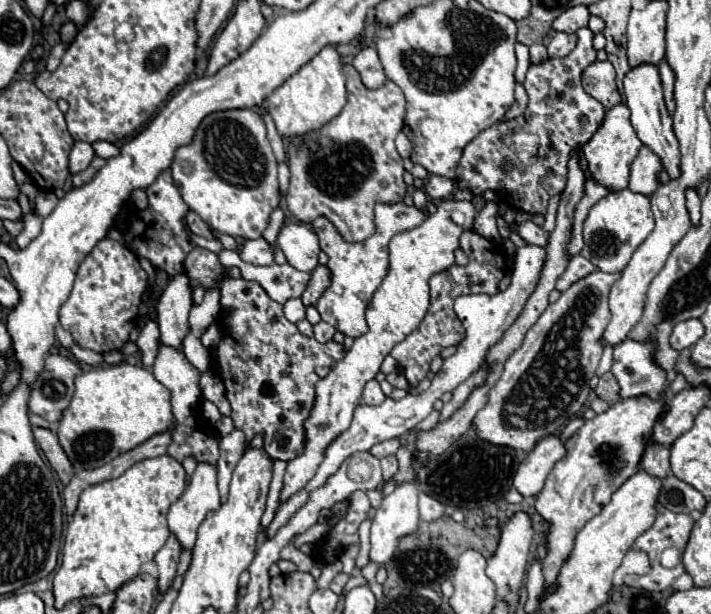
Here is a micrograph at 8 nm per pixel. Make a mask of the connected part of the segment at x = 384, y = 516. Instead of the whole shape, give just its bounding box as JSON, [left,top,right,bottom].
[370,482,418,564]

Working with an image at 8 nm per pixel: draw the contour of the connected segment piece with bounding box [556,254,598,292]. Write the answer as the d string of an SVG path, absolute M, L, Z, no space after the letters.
M582 254L572 256L568 268L564 270L564 274L562 274L562 276L558 278L558 282L556 282L556 290L560 290L560 292L568 290L574 282L578 282L578 280L584 278L584 276L588 276L588 274L594 272L594 270L598 270L598 268L596 268L590 260L586 260Z

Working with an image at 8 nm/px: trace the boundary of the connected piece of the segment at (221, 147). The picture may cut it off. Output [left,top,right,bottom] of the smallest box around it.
[170,108,280,238]

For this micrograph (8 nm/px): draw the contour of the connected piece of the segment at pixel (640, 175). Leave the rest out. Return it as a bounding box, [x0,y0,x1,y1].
[628,146,662,196]

